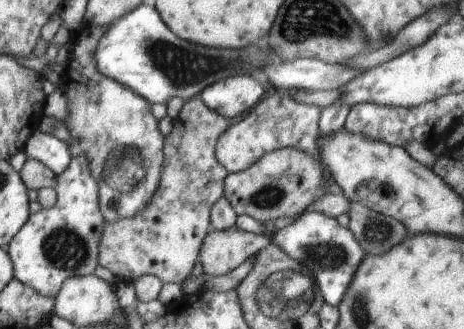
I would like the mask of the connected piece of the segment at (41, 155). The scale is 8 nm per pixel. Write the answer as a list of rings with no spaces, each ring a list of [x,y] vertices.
[[[35,131],[29,137],[24,153],[27,158],[46,165],[56,176],[69,167],[71,158],[70,146],[66,142],[41,131]]]

